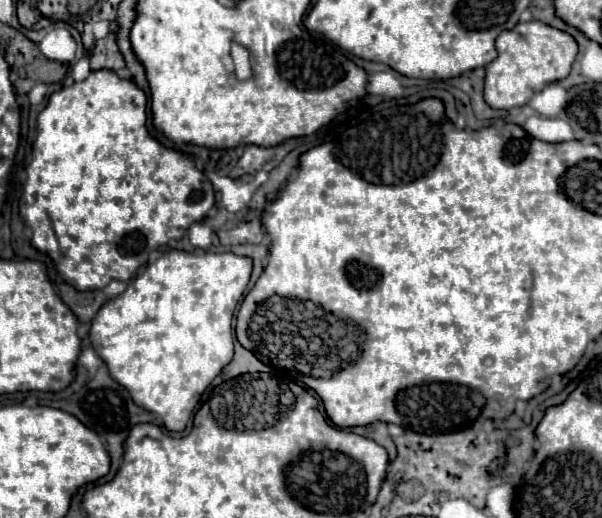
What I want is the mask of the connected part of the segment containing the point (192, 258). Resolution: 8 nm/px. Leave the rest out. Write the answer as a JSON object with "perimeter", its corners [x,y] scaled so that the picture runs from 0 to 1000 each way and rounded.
{"perimeter":[[[287,481],[254,504],[201,569],[181,577],[158,608],[148,643],[154,674],[174,697],[184,728],[218,759],[231,786],[261,797],[277,832],[304,832],[311,824],[350,736],[387,697],[384,620],[414,546],[417,519],[420,500],[390,488],[314,488]]]}

